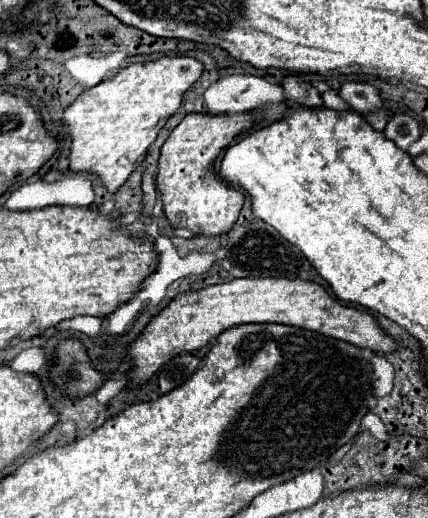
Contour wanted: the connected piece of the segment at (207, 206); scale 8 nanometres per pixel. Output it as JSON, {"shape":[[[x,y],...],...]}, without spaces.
{"shape":[[[190,113],[170,133],[160,151],[156,189],[160,191],[162,209],[172,227],[184,227],[202,237],[218,237],[232,229],[240,215],[244,193],[218,179],[218,175],[214,173],[214,161],[224,147],[232,145],[238,133],[252,125],[252,121],[254,119],[248,113],[232,117]]]}

